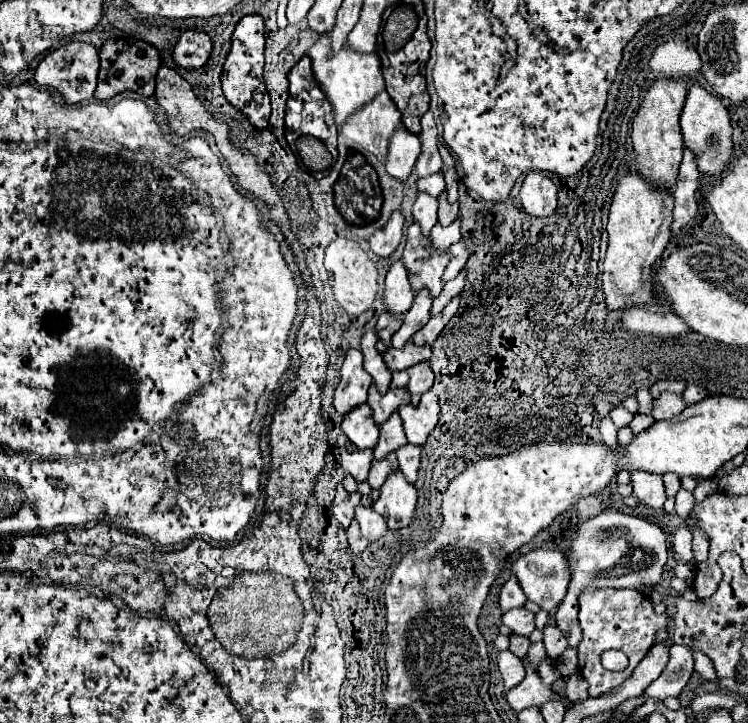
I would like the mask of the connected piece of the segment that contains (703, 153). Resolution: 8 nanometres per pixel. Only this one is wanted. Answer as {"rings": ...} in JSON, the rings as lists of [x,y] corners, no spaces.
{"rings":[[[693,83],[687,93],[687,101],[681,113],[681,131],[685,145],[695,153],[695,161],[701,173],[705,175],[719,175],[725,167],[725,161],[731,157],[731,117],[727,107],[717,99],[713,93],[709,93],[701,83]]]}

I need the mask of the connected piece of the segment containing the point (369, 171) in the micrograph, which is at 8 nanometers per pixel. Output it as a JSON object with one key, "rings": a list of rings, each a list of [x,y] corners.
{"rings":[[[359,151],[347,153],[347,159],[341,167],[339,181],[335,183],[335,205],[337,205],[339,213],[345,217],[345,221],[351,225],[369,225],[379,217],[381,185],[379,185],[375,169],[367,161],[367,157]]]}

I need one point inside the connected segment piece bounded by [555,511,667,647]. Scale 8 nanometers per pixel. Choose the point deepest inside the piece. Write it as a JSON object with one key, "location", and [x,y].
{"location":[615,550]}

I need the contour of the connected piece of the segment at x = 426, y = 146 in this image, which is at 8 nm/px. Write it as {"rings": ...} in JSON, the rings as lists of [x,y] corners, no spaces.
{"rings":[[[427,111],[421,117],[421,127],[423,127],[423,131],[419,133],[421,157],[417,159],[417,165],[413,167],[413,171],[419,177],[427,177],[427,175],[439,173],[441,165],[443,165],[441,163],[441,155],[437,151],[437,125],[435,125],[435,119],[433,119],[431,111]]]}

